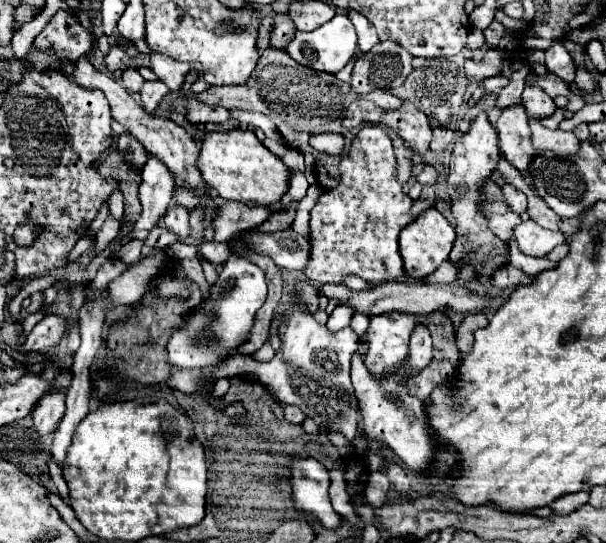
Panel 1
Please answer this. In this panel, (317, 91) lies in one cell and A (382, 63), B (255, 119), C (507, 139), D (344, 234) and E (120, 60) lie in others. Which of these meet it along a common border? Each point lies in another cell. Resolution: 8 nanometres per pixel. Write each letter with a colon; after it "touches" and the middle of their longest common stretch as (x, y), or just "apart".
A: touches (352, 90)
B: touches (250, 111)
C: apart
D: touches (353, 137)
E: apart

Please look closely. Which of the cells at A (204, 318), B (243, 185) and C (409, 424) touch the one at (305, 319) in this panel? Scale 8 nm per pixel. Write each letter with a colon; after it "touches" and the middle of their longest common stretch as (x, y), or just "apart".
A: touches (204, 365)
B: apart
C: touches (354, 389)

